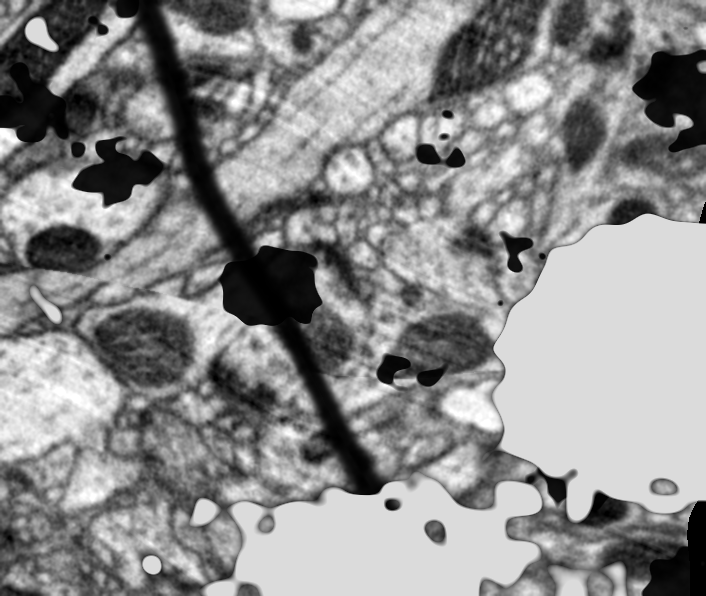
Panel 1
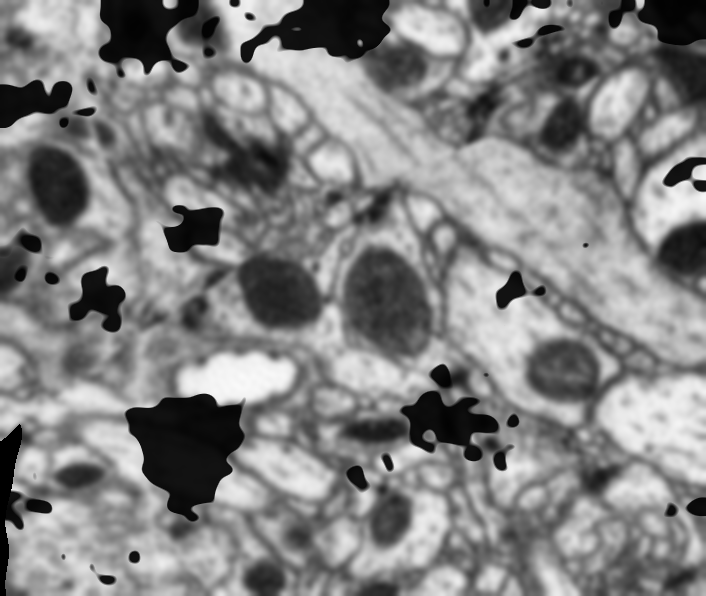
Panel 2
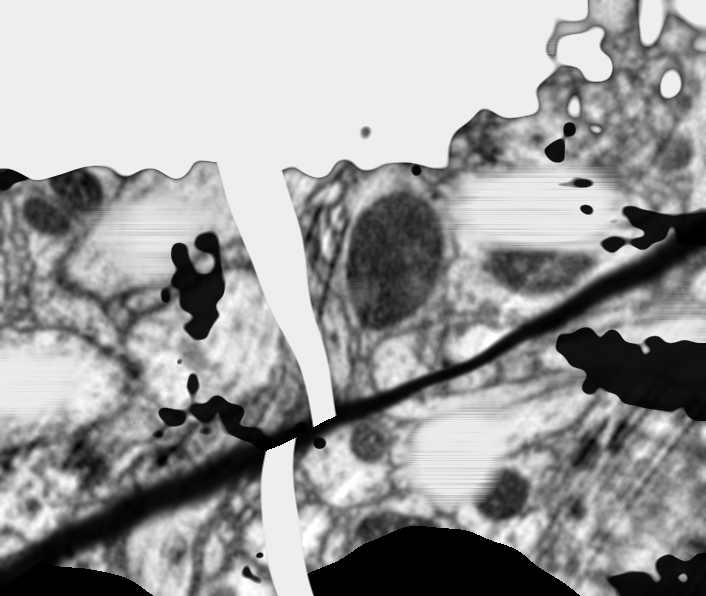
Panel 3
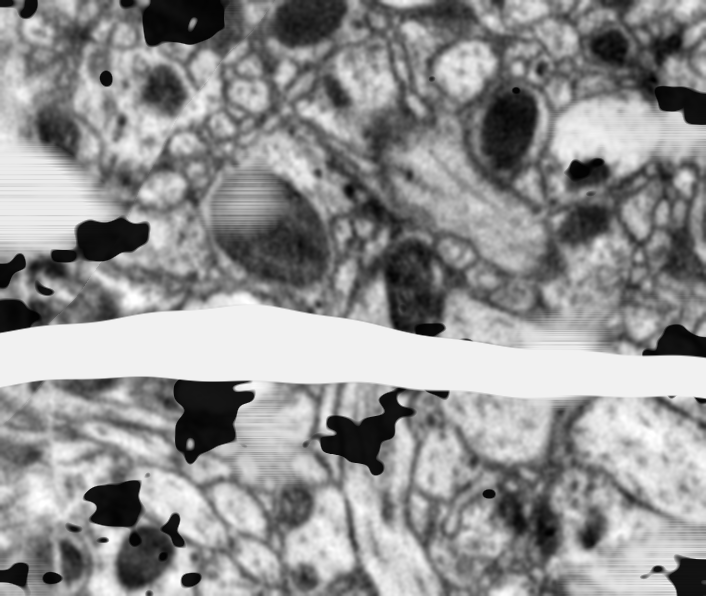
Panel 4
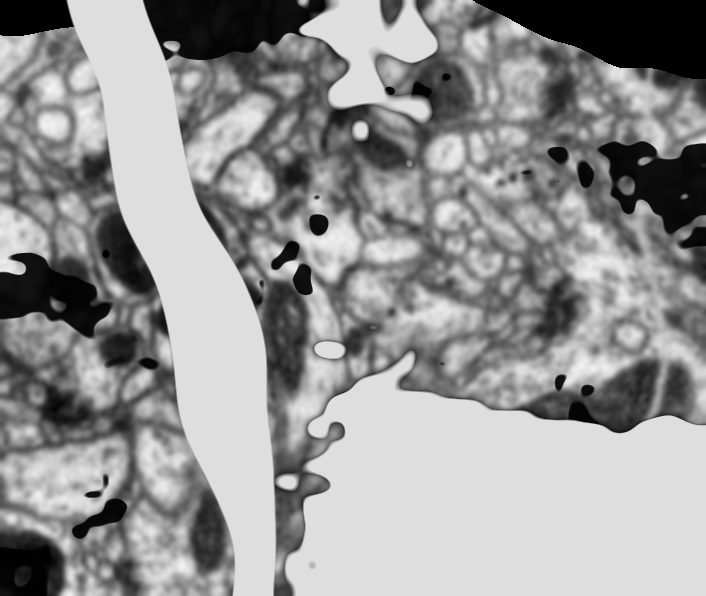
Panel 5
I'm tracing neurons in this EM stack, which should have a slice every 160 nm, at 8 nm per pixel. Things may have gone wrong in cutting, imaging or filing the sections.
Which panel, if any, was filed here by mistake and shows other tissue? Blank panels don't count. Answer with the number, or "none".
none

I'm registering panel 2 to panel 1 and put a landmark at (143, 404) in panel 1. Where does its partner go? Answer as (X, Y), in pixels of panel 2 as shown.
(549, 419)

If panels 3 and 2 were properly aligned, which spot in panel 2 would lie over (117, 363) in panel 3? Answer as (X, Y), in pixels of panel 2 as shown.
(636, 405)

